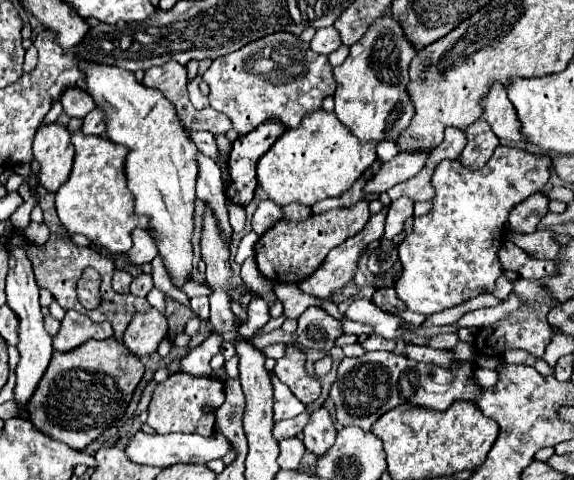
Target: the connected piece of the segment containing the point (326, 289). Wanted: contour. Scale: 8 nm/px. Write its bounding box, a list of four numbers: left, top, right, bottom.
[299,206,389,300]

